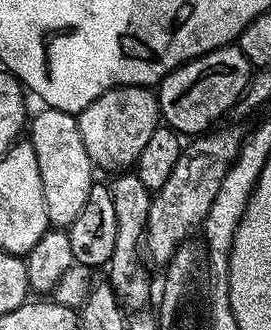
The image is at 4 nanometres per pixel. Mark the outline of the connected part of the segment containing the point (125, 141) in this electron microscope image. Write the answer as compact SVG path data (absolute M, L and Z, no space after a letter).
M151 87L110 90L83 108L78 119L86 154L90 154L97 169L105 168L109 174L135 165L138 154L142 154L142 146L146 146L150 134L154 134L162 120L157 93Z

